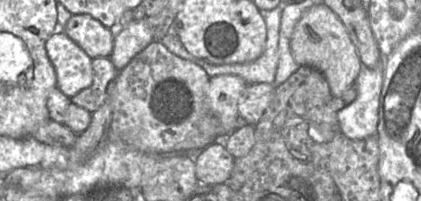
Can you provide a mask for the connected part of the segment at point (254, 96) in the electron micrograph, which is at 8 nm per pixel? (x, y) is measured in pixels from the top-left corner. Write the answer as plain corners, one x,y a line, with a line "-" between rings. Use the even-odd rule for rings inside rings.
269,83
248,84
238,105
244,124
255,126
273,100
275,85

